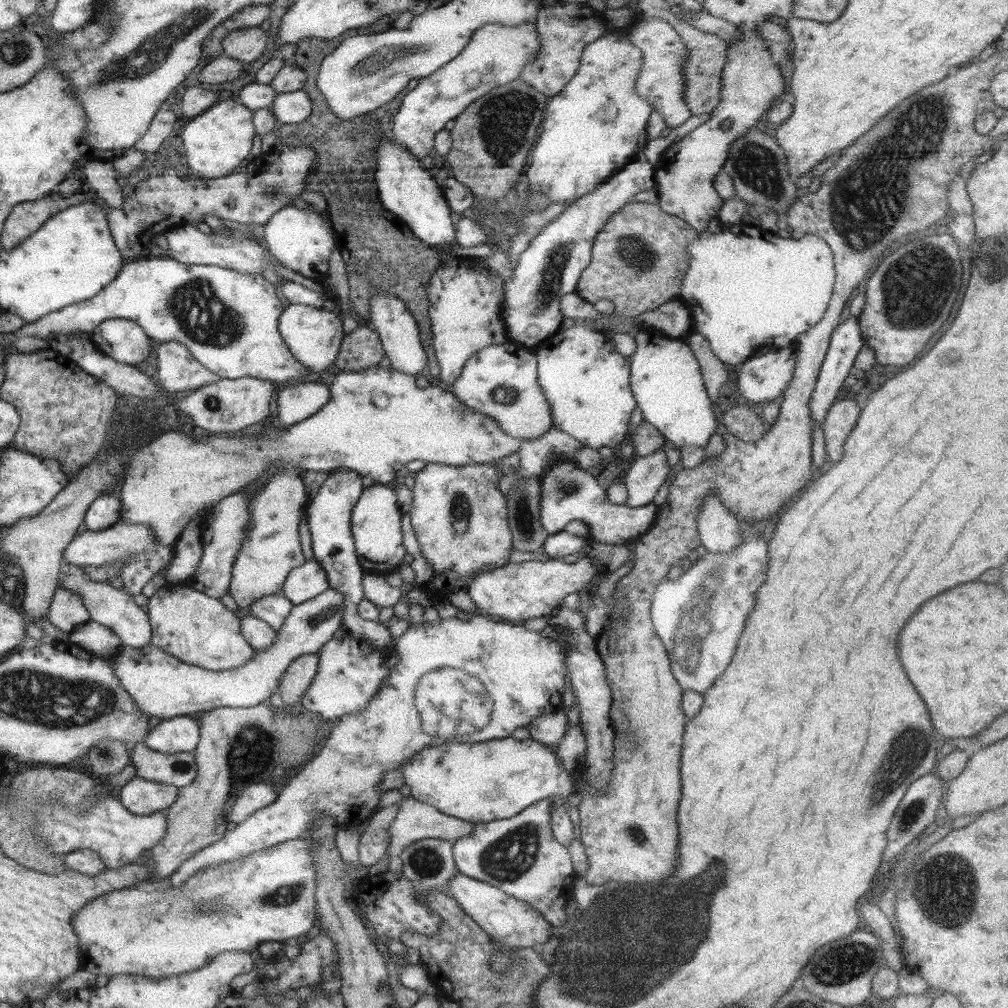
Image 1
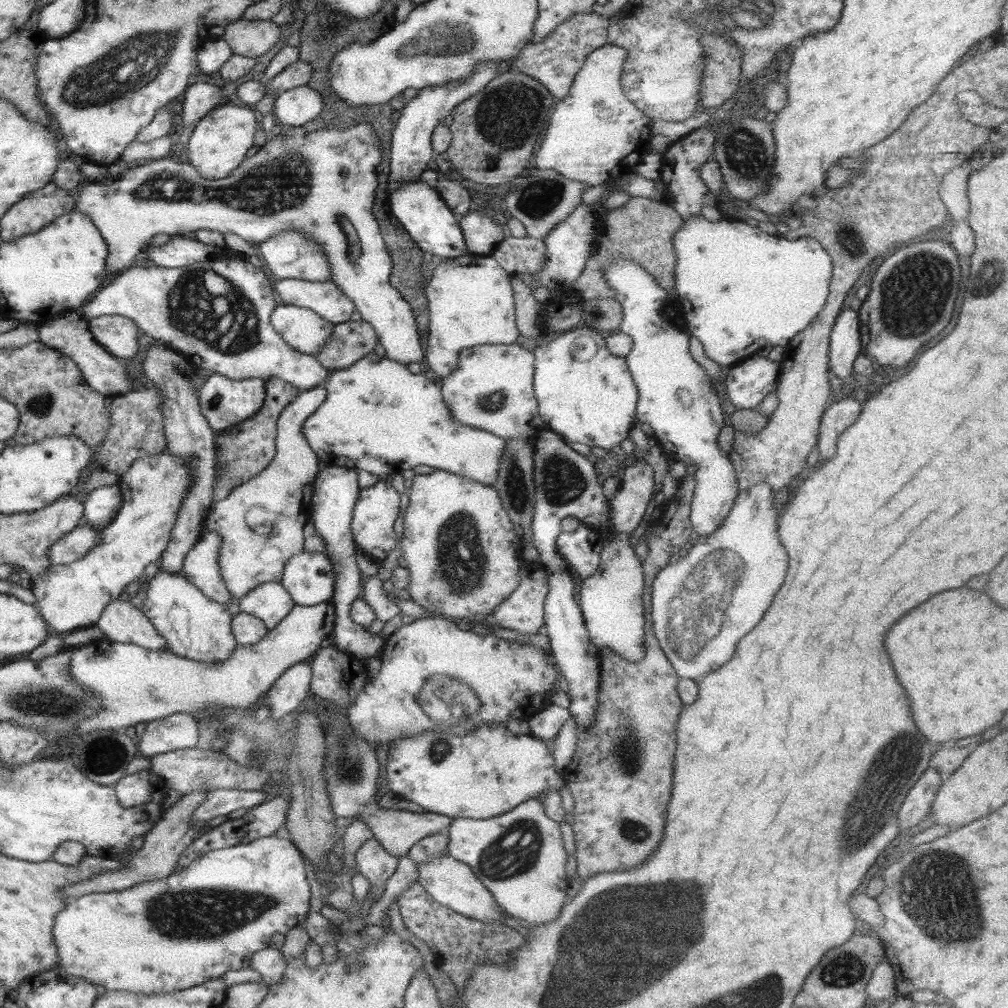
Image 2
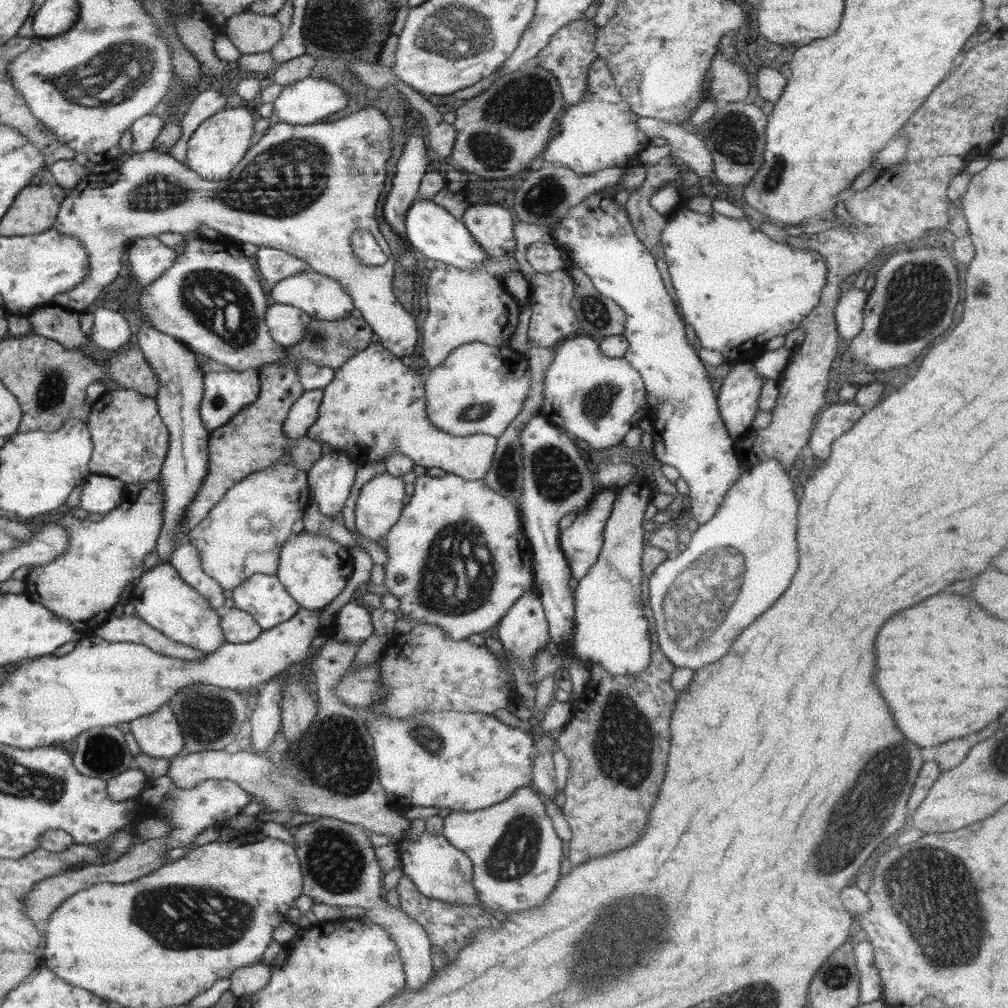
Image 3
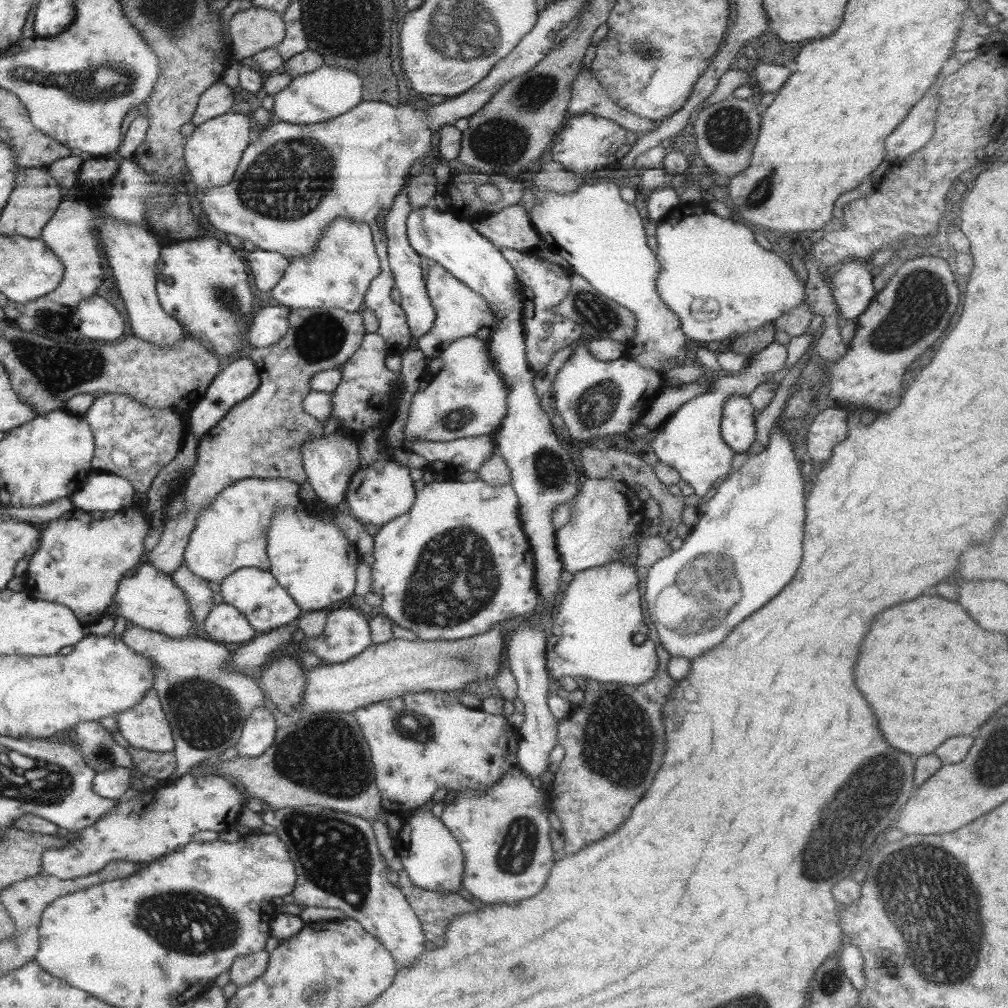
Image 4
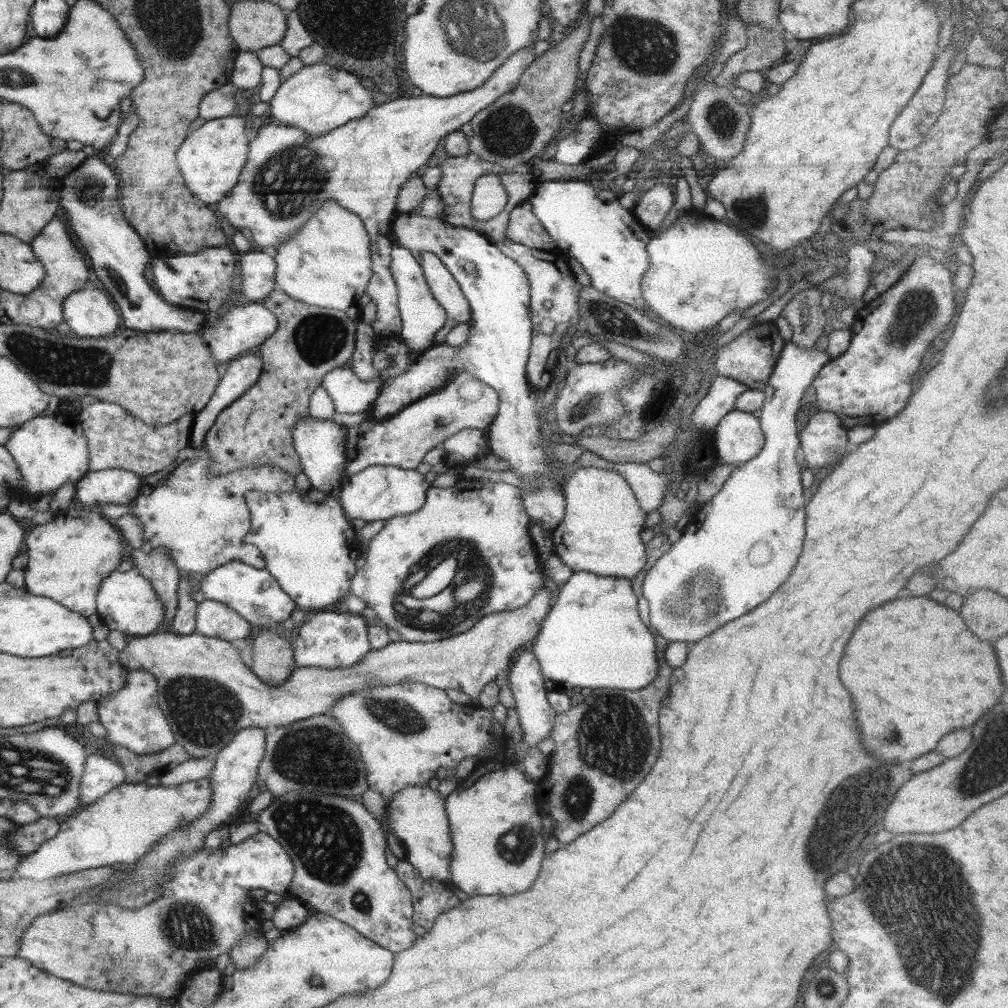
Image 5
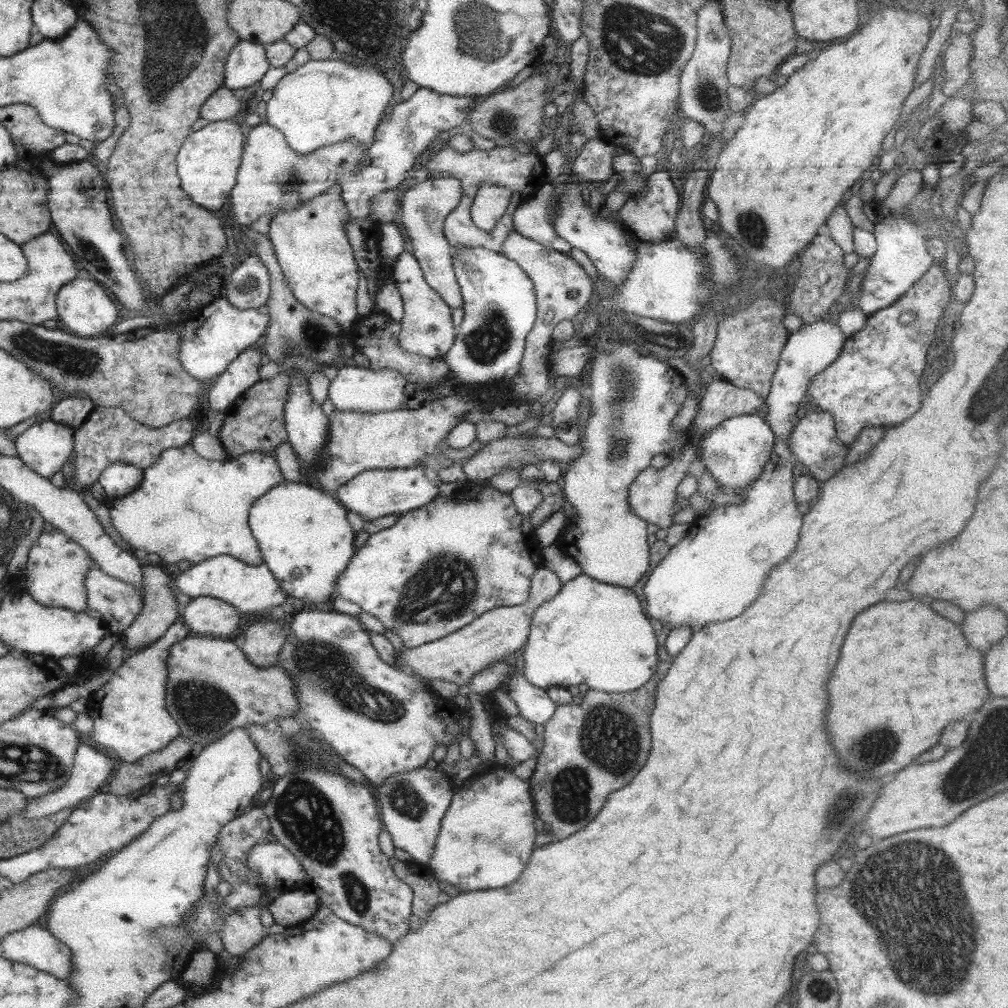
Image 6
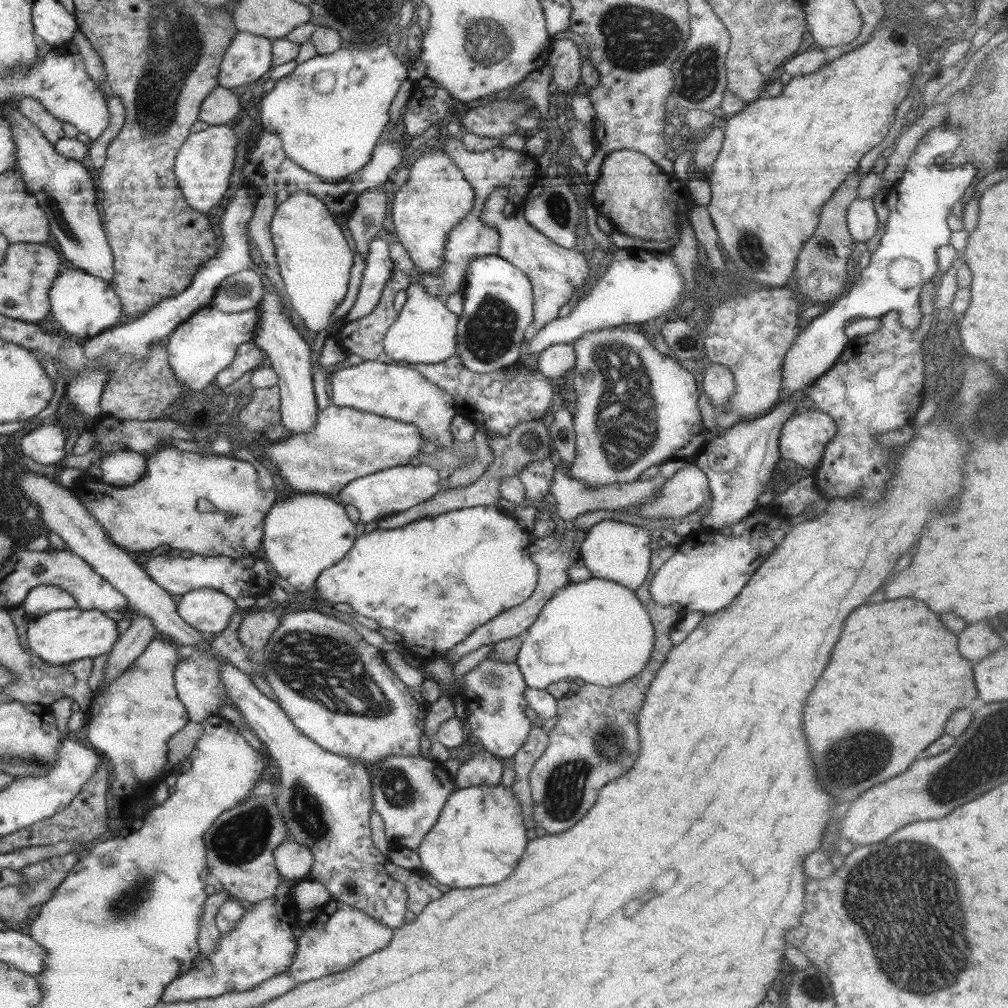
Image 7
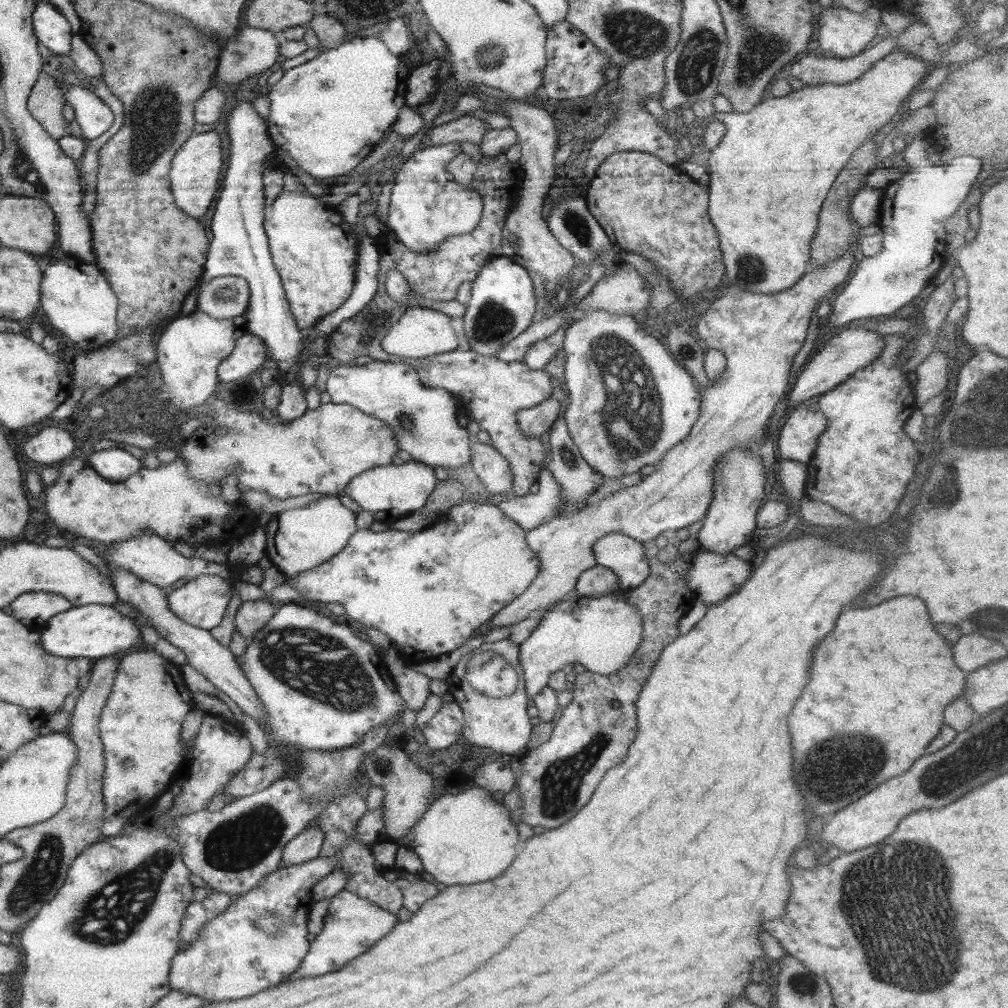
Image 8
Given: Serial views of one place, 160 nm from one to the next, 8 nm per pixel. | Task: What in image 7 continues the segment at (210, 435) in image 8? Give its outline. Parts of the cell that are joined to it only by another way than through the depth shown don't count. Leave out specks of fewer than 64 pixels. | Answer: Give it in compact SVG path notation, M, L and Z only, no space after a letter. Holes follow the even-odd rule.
M331 404L328 408L317 412L316 426L310 432L287 434L278 442L263 439L260 445L264 447L261 451L276 463L280 476L288 482L288 486L294 489L294 492L332 496L332 494L338 494L355 478L393 466L408 465L412 458L420 454L423 442L419 428L407 422L362 412L348 406Z

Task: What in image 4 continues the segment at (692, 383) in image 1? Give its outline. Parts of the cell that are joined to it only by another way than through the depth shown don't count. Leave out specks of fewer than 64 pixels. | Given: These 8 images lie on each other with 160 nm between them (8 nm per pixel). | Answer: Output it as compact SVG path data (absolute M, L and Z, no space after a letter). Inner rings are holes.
M603 179L581 184L576 192L570 194L558 194L549 190L532 207L530 220L542 241L568 262L571 271L586 279L600 294L635 314L636 334L628 342L626 358L656 372L660 371L660 362L672 362L671 368L684 365L687 336L681 329L678 316L668 310L666 304L660 300L656 286L660 264L655 253L648 247L648 238L637 205L624 201L616 184ZM773 341L760 352L756 352L749 363L739 370L738 376L721 377L704 393L682 403L677 412L660 426L657 436L651 443L652 450L660 463L675 468L681 479L694 488L694 495L705 498L707 492L733 470L732 458L735 450L724 442L721 433L722 407L725 400L732 395L752 394L755 387L766 381L766 375L773 375L782 370L786 364L787 354L787 345Z

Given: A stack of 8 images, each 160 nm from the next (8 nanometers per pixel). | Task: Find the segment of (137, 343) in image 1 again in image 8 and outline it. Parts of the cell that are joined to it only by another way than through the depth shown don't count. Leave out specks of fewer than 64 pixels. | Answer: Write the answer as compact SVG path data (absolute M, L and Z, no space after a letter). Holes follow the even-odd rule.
M73 257L50 264L42 272L40 305L52 326L77 344L78 351L99 349L112 343L118 336L117 296L96 266Z

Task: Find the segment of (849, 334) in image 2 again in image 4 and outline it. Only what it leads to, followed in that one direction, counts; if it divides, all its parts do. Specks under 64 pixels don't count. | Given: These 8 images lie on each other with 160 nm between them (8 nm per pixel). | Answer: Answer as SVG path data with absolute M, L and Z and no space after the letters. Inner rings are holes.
M854 260L850 264L841 264L829 279L834 303L846 320L855 322L866 311L877 293L872 287L873 272L863 260Z

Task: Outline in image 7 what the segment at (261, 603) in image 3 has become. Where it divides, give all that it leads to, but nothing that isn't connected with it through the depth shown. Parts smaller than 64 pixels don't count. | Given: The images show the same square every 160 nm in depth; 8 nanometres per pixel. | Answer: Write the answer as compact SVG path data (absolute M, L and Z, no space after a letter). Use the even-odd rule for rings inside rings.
M198 554L169 557L157 555L148 557L144 570L158 586L172 594L186 594L199 588L213 588L236 600L240 596L256 597L267 592L274 583L275 575L268 570L264 560L252 556L248 558L230 558L227 556L202 556Z

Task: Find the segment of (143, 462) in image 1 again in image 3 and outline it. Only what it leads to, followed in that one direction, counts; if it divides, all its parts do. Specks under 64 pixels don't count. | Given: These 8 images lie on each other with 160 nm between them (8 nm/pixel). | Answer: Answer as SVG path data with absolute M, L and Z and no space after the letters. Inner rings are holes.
M371 342L364 350L335 369L334 379L323 389L323 402L318 418L309 426L307 437L320 443L326 442L331 450L345 452L346 456L355 459L357 465L364 462L383 462L391 454L401 452L409 456L415 465L426 469L442 468L447 473L466 480L485 478L497 447L497 438L489 434L456 436L434 426L427 417L425 375L416 374L414 369L404 365L379 342ZM156 477L146 482L125 483L123 501L100 522L64 514L58 524L69 532L69 547L52 562L31 566L22 591L80 630L97 628L111 615L122 590L146 570L144 558L155 550L162 529L164 489Z

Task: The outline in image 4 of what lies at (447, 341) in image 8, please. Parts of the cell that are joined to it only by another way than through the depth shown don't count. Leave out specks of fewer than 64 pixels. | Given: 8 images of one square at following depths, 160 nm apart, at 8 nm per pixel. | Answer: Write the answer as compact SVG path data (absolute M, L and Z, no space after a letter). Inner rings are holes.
M405 184L404 188L395 196L393 205L385 216L384 233L387 237L388 264L394 276L395 287L401 294L401 302L399 305L406 314L411 337L415 342L433 328L436 311L434 311L434 307L432 307L432 302L427 293L422 268L420 267L421 257L412 249L407 238L407 218L412 209Z

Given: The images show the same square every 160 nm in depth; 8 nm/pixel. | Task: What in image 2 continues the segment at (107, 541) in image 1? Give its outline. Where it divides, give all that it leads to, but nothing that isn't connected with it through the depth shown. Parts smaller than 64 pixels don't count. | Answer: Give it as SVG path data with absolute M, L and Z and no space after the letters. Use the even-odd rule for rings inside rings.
M88 525L76 526L59 538L48 551L48 558L52 565L68 565L83 556L99 542L99 534Z

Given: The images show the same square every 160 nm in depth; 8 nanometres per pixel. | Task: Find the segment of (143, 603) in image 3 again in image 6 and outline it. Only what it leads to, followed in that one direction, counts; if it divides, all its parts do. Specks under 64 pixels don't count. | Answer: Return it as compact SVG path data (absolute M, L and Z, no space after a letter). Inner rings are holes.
M91 566L85 578L87 608L89 613L98 615L107 623L109 633L115 637L123 634L143 611L143 596L130 583L118 580L98 566Z

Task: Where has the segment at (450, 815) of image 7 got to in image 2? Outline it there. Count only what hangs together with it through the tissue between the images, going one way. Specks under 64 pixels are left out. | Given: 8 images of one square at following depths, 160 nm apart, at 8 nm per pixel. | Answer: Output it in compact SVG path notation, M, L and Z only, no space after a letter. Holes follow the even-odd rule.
M529 799L500 816L484 820L454 818L446 833L449 838L448 853L456 861L460 861L472 869L476 878L487 886L496 902L509 916L526 925L548 924L557 919L567 898L567 852L562 842L559 823L548 818L540 799Z

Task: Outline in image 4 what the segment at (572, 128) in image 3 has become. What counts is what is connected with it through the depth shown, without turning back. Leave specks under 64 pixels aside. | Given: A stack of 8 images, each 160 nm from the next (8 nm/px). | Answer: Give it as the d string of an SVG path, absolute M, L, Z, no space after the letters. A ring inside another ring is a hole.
M584 113L570 117L564 128L560 128L558 134L553 138L552 158L556 162L563 164L568 171L578 172L578 174L586 174L604 168L611 168L618 164L619 160L626 156L626 153L636 144L638 135L622 128L616 122L600 115Z

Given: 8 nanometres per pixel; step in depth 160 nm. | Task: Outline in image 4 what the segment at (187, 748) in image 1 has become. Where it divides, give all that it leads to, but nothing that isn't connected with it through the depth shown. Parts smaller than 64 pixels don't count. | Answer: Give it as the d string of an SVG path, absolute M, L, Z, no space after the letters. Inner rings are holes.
M156 689L147 690L140 704L117 712L112 718L116 720L118 732L133 748L153 752L174 751L175 742Z

